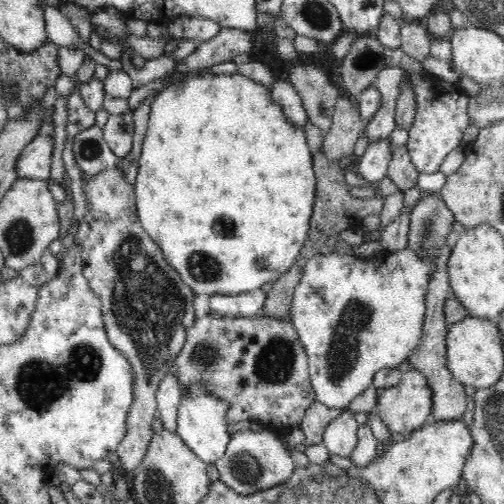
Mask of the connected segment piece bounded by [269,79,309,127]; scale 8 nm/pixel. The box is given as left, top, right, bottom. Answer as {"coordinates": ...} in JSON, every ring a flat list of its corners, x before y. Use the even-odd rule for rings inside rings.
{"coordinates":[[282,79,274,81,269,86,269,96,271,101,280,104,285,119,292,125,305,125,309,120,302,99,296,92,290,80]]}

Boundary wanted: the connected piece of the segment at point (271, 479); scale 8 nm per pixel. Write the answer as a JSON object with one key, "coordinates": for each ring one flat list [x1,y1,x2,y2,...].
{"coordinates":[[251,429,231,434,224,457,216,461,215,466,219,480,242,495,251,495,278,485,288,480,295,469,288,448,276,433,266,430,254,432]]}

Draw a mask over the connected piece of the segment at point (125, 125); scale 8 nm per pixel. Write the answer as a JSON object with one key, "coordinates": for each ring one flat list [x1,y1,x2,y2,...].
{"coordinates":[[131,113,109,115,103,133,116,158,124,159,132,146,134,136,134,120]]}

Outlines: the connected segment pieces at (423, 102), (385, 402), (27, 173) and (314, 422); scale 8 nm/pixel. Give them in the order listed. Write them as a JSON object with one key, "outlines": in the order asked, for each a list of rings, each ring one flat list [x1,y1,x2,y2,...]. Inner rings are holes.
{"outlines":[[[416,72,406,74,408,84,412,86,415,94,417,108,408,131,407,153,418,172,432,174,440,170,440,165,450,151,462,145,464,141,463,134,470,124,467,114,469,95,462,88,456,88,456,84,440,80,438,76,432,74,420,76]],[[411,368,402,374,402,380,393,388,378,390,375,410,384,421,390,432,409,434,430,422,432,410,432,391,429,390,428,380,417,369]],[[36,135,21,150,15,160,15,172,19,178,48,180,50,176,53,137]],[[315,399,305,410,304,418,301,420,301,428,306,436,306,443,299,446,301,452,306,452,308,446,312,444,322,444,324,442,324,427,330,424,342,410,338,407,329,407]]]}

